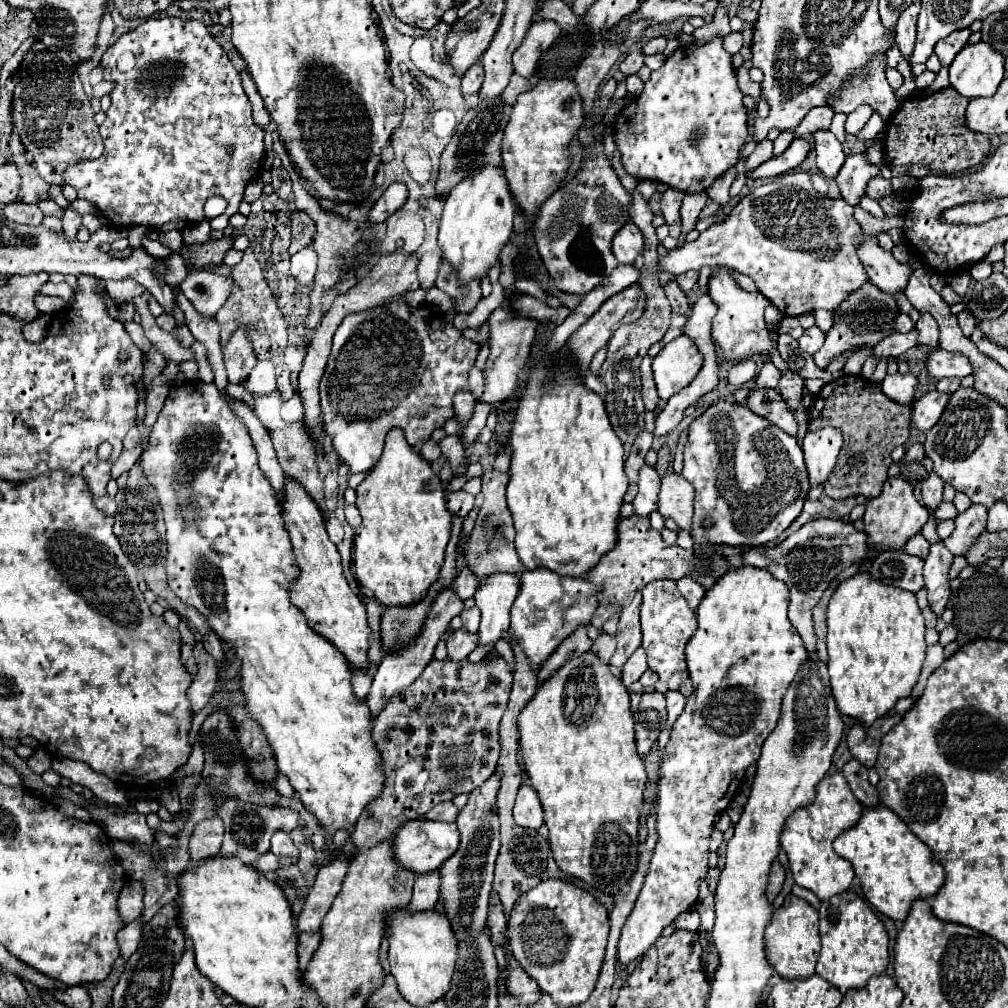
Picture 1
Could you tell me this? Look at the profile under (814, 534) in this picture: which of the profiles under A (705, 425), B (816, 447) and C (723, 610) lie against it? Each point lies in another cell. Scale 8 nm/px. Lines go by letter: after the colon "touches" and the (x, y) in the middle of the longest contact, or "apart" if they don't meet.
A: touches (756, 546)
B: apart
C: touches (788, 605)

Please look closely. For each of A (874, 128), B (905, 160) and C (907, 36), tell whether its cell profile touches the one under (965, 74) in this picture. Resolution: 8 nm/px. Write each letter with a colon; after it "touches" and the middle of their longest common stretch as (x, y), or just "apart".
A: apart
B: touches (959, 93)
C: apart

